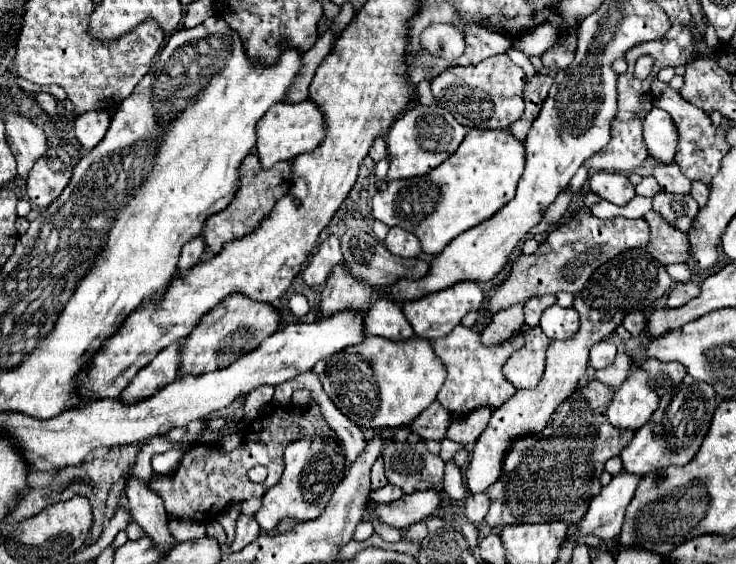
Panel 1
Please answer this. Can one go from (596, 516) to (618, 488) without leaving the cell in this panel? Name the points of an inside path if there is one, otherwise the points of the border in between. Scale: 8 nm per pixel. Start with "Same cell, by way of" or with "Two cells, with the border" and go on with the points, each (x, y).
Same cell, by way of (609, 503)

